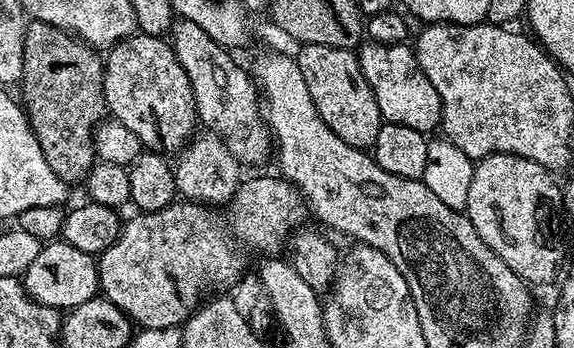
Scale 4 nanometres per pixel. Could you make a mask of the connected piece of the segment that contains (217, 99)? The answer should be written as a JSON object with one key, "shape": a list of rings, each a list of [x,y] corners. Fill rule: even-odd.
{"shape":[[[179,18],[171,26],[170,42],[174,53],[180,60],[188,81],[192,84],[194,102],[197,105],[197,115],[203,128],[210,130],[226,145],[228,151],[241,164],[260,163],[272,153],[272,138],[266,126],[265,118],[260,106],[260,91],[253,76],[246,72],[236,63],[233,55],[227,48],[210,39],[202,27],[198,27],[192,21]]]}

